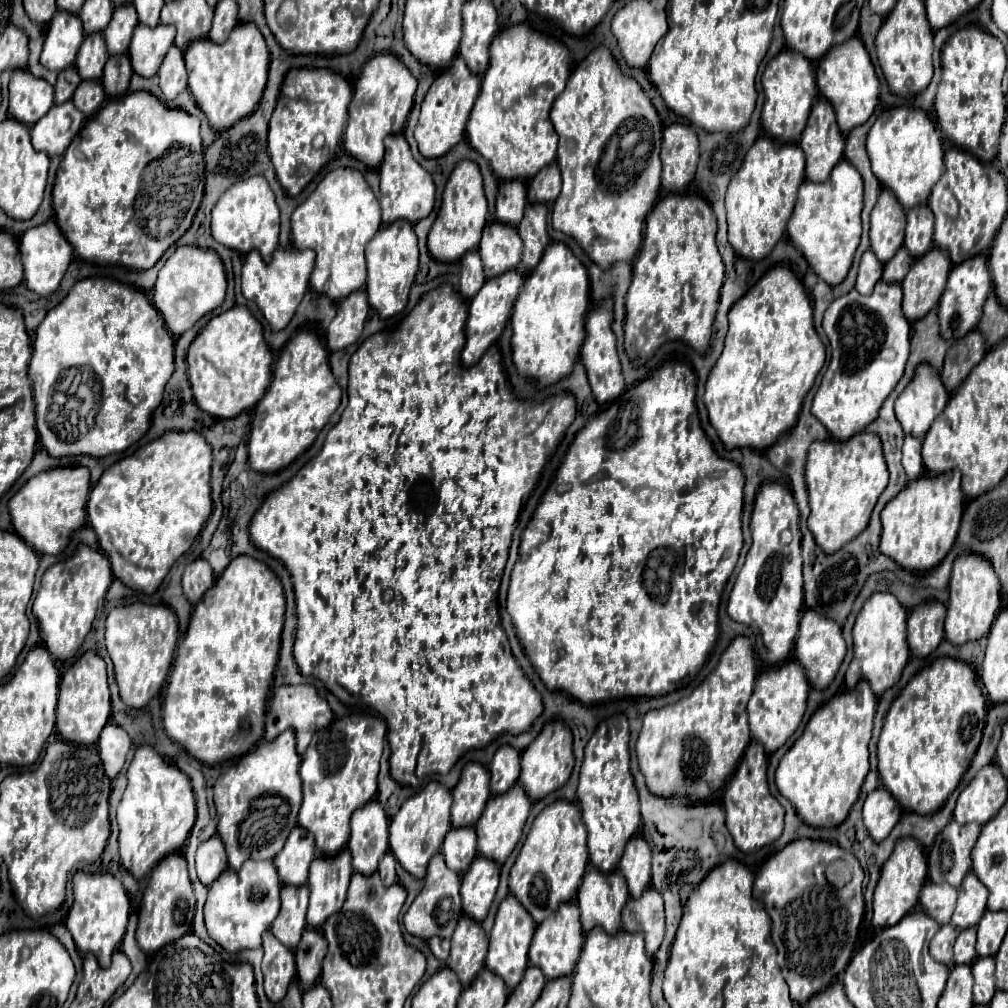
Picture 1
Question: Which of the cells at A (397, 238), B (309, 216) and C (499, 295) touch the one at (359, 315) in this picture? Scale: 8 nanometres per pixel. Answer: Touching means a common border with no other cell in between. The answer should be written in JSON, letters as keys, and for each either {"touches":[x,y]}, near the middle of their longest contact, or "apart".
{"A":{"touches":[367,298]},"B":{"touches":[350,293]},"C":"apart"}

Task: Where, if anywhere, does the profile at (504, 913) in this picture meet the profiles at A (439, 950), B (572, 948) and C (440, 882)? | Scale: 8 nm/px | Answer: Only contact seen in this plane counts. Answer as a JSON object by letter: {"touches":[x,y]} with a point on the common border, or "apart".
{"A":"apart","B":{"touches":[529,944]},"C":"apart"}

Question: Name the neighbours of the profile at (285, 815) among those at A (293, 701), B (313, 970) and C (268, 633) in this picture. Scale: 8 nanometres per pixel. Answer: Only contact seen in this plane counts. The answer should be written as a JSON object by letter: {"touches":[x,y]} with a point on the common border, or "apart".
{"A":{"touches":[295,738]},"B":"apart","C":{"touches":[246,752]}}

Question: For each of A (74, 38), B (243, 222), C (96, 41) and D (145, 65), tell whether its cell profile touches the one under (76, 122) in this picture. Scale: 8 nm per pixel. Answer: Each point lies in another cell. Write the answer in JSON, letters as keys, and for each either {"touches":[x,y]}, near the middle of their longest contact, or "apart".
{"A":"apart","B":"apart","C":"apart","D":"apart"}

